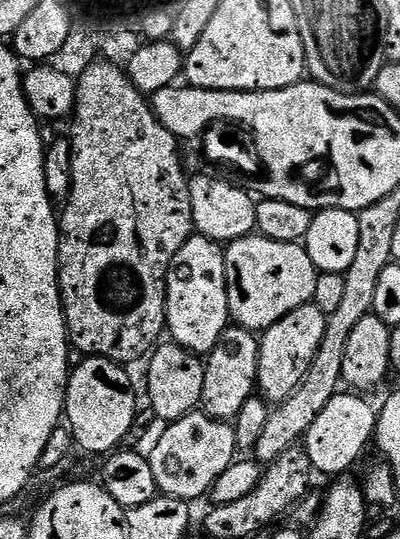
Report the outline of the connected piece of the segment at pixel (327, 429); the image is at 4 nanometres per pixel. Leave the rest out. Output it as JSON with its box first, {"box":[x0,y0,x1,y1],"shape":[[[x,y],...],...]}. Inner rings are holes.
{"box":[303,392,378,476],"shape":[[[338,392],[319,413],[303,437],[303,448],[311,460],[314,471],[321,474],[345,476],[361,458],[361,453],[374,441],[377,433],[378,411],[365,398],[357,394]]]}

